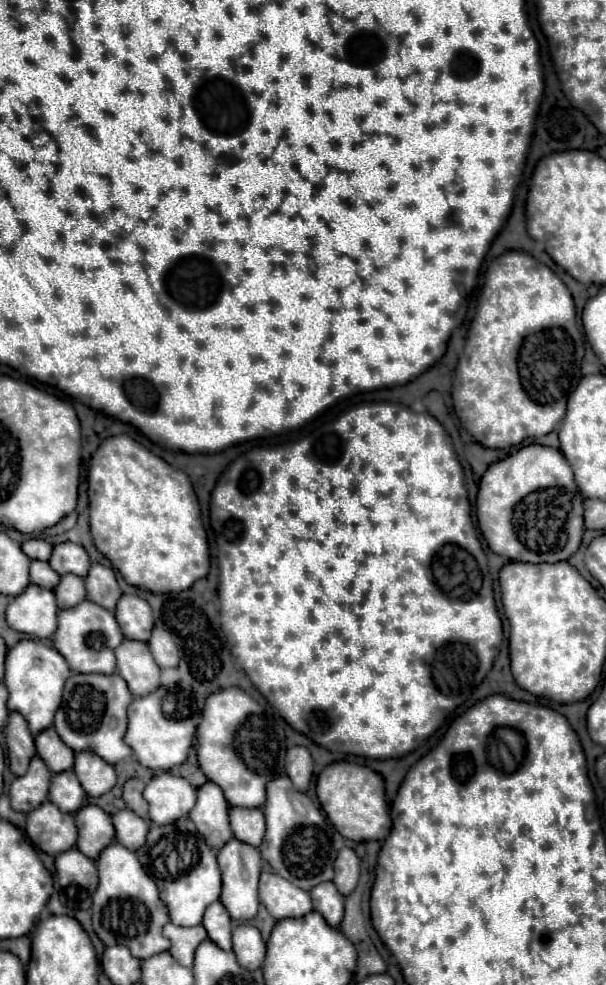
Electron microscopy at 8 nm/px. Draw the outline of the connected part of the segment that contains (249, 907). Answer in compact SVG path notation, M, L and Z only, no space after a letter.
M232 838L218 852L218 866L220 866L220 872L222 872L220 902L228 908L228 914L234 920L252 920L256 916L258 908L260 908L260 900L258 900L258 878L260 878L260 872L262 872L260 850Z

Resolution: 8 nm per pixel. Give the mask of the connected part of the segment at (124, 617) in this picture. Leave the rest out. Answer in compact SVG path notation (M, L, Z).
M124 594L118 600L114 614L126 638L140 640L140 642L150 640L154 620L152 620L152 608L146 600L142 600L136 594Z

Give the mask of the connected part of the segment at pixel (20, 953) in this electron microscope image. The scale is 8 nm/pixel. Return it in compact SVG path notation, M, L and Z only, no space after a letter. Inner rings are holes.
M22 936L22 938L8 938L2 942L2 948L16 954L20 958L22 964L28 964L30 962L30 954L32 954L32 948L30 948L30 936Z

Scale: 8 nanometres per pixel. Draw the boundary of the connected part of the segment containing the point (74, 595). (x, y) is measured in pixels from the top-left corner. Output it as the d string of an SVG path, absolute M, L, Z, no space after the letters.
M72 574L62 576L54 592L56 592L56 600L60 608L74 608L76 604L86 600L84 580L80 576L72 576Z

